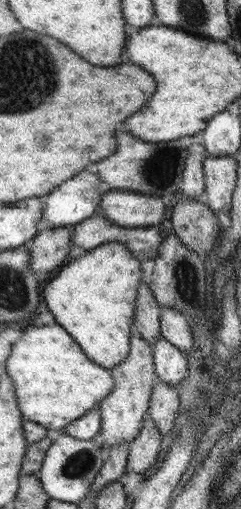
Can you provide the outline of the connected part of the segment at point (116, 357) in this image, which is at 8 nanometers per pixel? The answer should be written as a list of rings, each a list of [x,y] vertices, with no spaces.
[[[109,242],[69,262],[59,276],[45,286],[43,300],[53,312],[57,324],[73,336],[89,360],[111,369],[129,355],[129,326],[133,324],[137,289],[142,277],[141,260],[137,260],[127,246]]]

